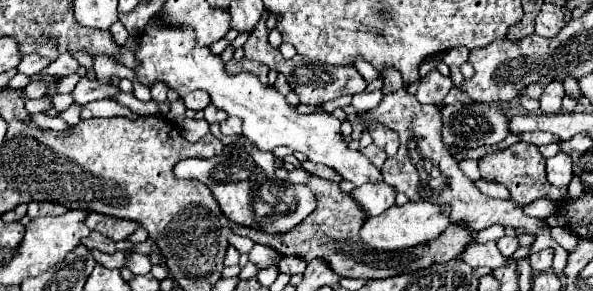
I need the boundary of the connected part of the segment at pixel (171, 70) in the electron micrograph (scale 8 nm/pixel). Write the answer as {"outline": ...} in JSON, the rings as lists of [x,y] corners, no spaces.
{"outline":[[[151,17],[143,33],[137,37],[137,43],[139,47],[135,51],[135,59],[139,61],[139,67],[133,71],[135,79],[141,85],[153,87],[161,81],[167,87],[175,89],[181,97],[195,89],[203,89],[209,93],[215,107],[223,109],[231,117],[243,119],[243,137],[247,137],[255,147],[263,151],[273,151],[279,145],[287,145],[293,151],[305,153],[313,163],[333,167],[339,175],[355,185],[383,181],[381,171],[361,151],[351,151],[347,147],[347,141],[343,141],[339,133],[339,119],[329,113],[297,113],[297,109],[287,103],[275,87],[261,85],[261,81],[253,77],[253,73],[229,75],[219,55],[213,55],[209,47],[195,45],[193,29],[173,29],[171,25],[157,25]]]}

